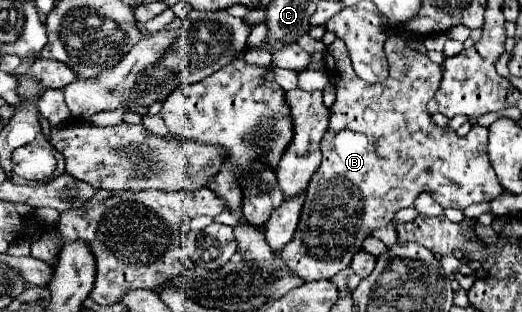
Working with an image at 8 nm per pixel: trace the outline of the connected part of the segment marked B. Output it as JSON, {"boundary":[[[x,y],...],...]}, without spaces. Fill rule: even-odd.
{"boundary":[[[395,38],[385,42],[383,50],[391,66],[389,78],[379,84],[367,84],[355,74],[345,42],[335,40],[325,50],[325,72],[337,88],[337,100],[331,108],[329,130],[325,132],[321,144],[323,162],[309,182],[295,236],[281,250],[283,262],[289,262],[289,266],[293,266],[293,270],[297,270],[297,274],[301,274],[301,278],[305,278],[307,282],[331,278],[347,268],[353,254],[361,250],[361,242],[371,236],[371,230],[389,224],[395,212],[399,212],[401,208],[413,208],[421,192],[429,192],[443,208],[459,210],[471,204],[491,202],[503,192],[497,176],[493,174],[493,168],[489,166],[487,128],[475,124],[465,138],[457,136],[457,132],[451,128],[439,128],[427,112],[427,102],[435,96],[441,84],[441,68],[439,64],[433,64],[423,52],[409,52],[403,48],[403,42],[397,42]],[[309,220],[319,230],[311,232]]]}

